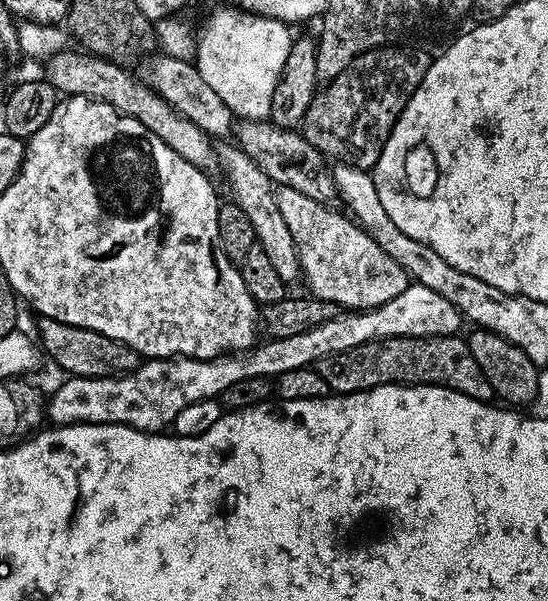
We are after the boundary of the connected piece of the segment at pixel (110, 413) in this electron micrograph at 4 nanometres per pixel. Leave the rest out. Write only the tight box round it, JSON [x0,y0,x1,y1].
[48,283,464,433]

